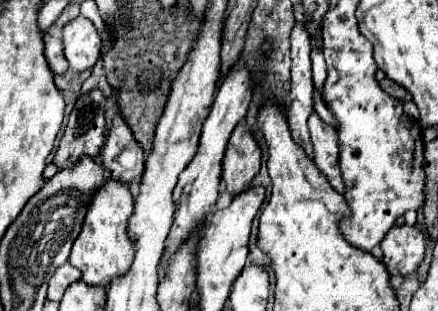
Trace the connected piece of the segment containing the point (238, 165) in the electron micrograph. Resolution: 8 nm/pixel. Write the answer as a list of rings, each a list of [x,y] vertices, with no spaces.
[[[245,122],[237,124],[229,138],[229,146],[223,158],[223,182],[225,190],[239,194],[243,192],[261,168],[261,148],[253,138]]]

